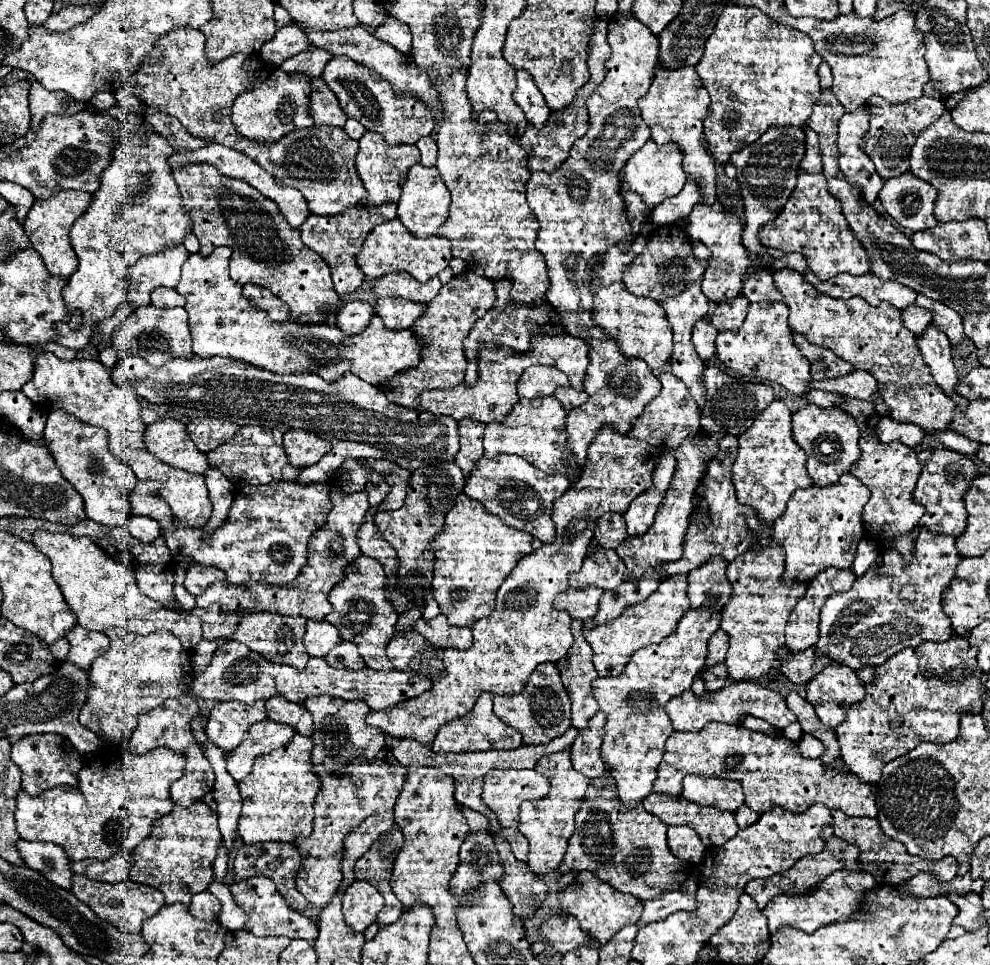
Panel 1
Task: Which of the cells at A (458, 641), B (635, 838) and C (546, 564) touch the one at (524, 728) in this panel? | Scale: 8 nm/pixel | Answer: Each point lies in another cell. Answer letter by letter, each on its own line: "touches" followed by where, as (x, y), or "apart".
A: apart
B: apart
C: touches (526, 681)

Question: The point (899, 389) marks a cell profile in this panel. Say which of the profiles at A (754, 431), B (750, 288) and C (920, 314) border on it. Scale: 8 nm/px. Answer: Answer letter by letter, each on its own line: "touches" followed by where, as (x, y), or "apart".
A: apart
B: touches (776, 287)
C: touches (904, 324)

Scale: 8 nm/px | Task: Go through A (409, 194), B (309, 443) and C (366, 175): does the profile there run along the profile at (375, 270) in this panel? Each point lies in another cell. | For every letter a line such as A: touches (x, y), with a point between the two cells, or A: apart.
A: touches (412, 233)
B: apart
C: apart

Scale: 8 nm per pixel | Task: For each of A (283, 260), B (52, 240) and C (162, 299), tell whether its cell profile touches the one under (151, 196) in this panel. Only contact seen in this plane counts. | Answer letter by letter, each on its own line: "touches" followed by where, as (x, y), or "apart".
A: touches (181, 200)
B: touches (74, 251)
C: apart

